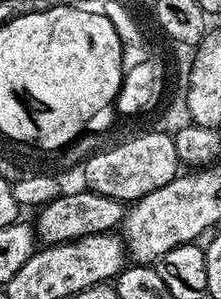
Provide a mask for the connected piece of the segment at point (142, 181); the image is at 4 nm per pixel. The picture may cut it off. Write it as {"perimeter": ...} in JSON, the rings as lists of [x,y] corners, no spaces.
{"perimeter":[[[148,130],[142,136],[133,136],[122,144],[106,146],[85,160],[84,187],[91,192],[98,192],[107,198],[122,202],[135,202],[159,186],[167,186],[179,174],[182,167],[179,154],[175,154],[175,142],[172,135]]]}

